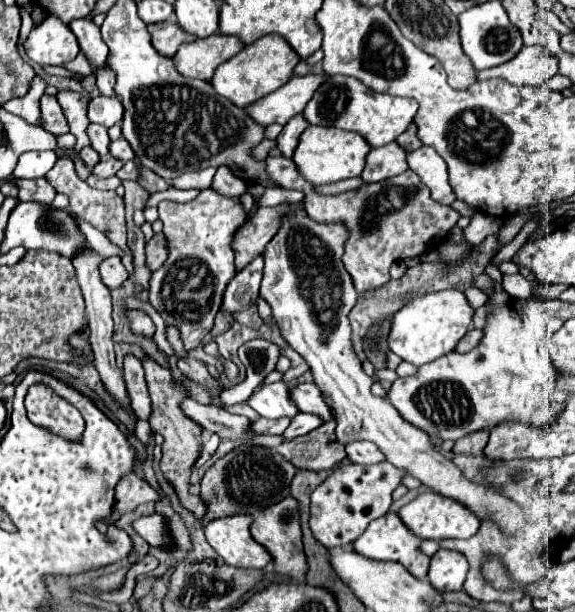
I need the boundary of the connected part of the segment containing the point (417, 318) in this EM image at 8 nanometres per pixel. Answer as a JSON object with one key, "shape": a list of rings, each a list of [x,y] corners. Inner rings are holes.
{"shape":[[[440,290],[440,292],[416,296],[394,314],[388,346],[402,360],[414,366],[422,366],[426,362],[432,362],[452,352],[458,340],[468,332],[472,324],[472,316],[474,312],[466,302],[464,292],[460,290]]]}

